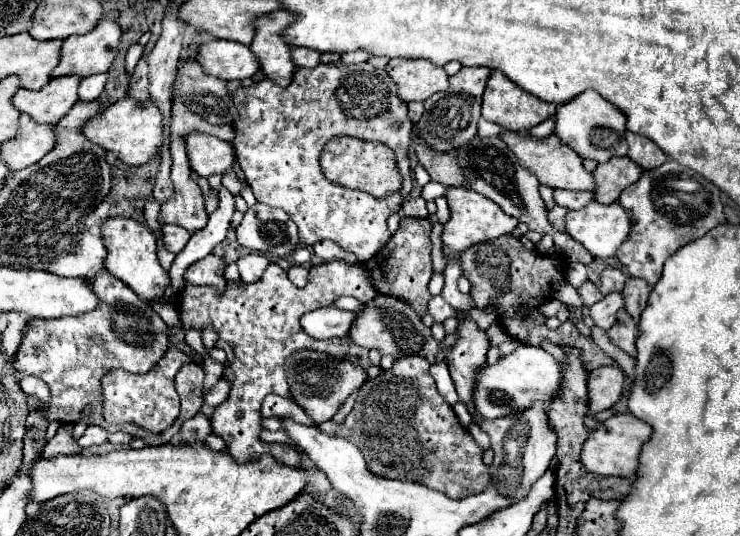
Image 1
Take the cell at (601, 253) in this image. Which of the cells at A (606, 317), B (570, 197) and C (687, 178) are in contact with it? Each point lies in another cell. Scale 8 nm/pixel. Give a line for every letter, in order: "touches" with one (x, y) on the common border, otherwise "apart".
A: apart
B: touches (583, 206)
C: touches (631, 226)

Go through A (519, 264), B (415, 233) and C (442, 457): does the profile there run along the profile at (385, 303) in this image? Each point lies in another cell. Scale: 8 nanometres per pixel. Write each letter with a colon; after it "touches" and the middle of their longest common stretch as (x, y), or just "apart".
A: apart
B: touches (403, 301)
C: touches (416, 355)

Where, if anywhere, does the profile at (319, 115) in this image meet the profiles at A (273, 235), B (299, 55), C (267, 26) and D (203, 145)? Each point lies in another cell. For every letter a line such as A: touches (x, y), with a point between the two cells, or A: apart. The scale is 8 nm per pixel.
A: touches (281, 209)
B: touches (310, 67)
C: touches (282, 85)
D: touches (234, 150)

